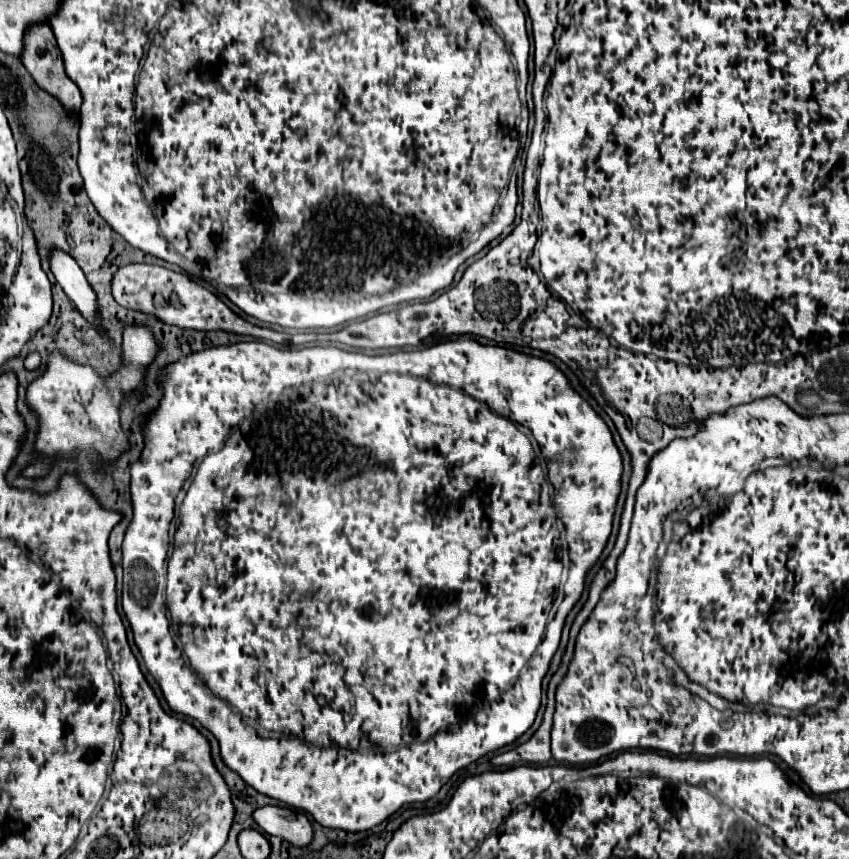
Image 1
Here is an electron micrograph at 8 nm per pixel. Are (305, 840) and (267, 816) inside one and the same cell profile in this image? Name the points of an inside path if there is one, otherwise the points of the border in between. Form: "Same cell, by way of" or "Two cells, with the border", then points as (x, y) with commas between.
Same cell, by way of (286, 831)

